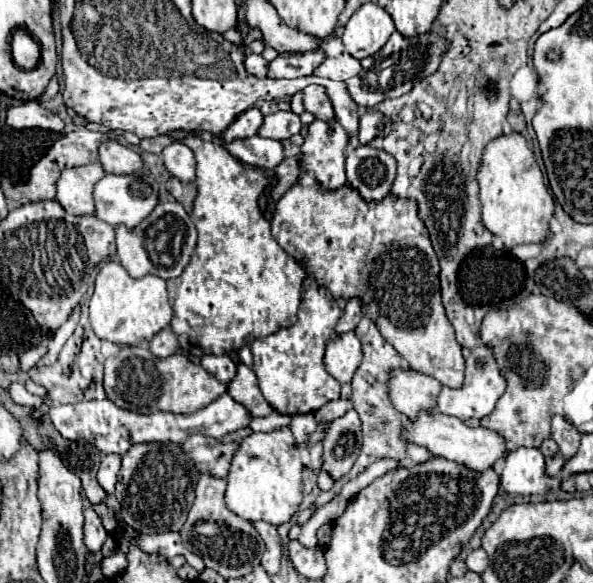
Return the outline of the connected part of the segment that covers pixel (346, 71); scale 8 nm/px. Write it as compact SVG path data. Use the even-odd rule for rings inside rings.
M343 52L337 58L327 58L323 64L319 64L315 68L315 76L323 76L323 78L331 78L331 80L347 80L351 76L357 76L357 72L361 72L361 64L357 58L349 56L347 52Z

